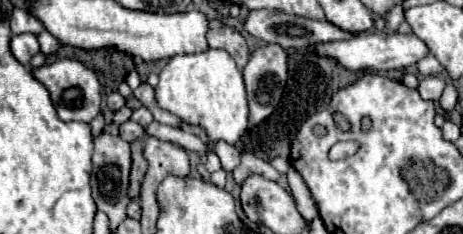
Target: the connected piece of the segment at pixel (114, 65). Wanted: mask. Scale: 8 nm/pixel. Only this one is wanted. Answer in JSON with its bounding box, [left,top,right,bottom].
[46,45,132,89]

